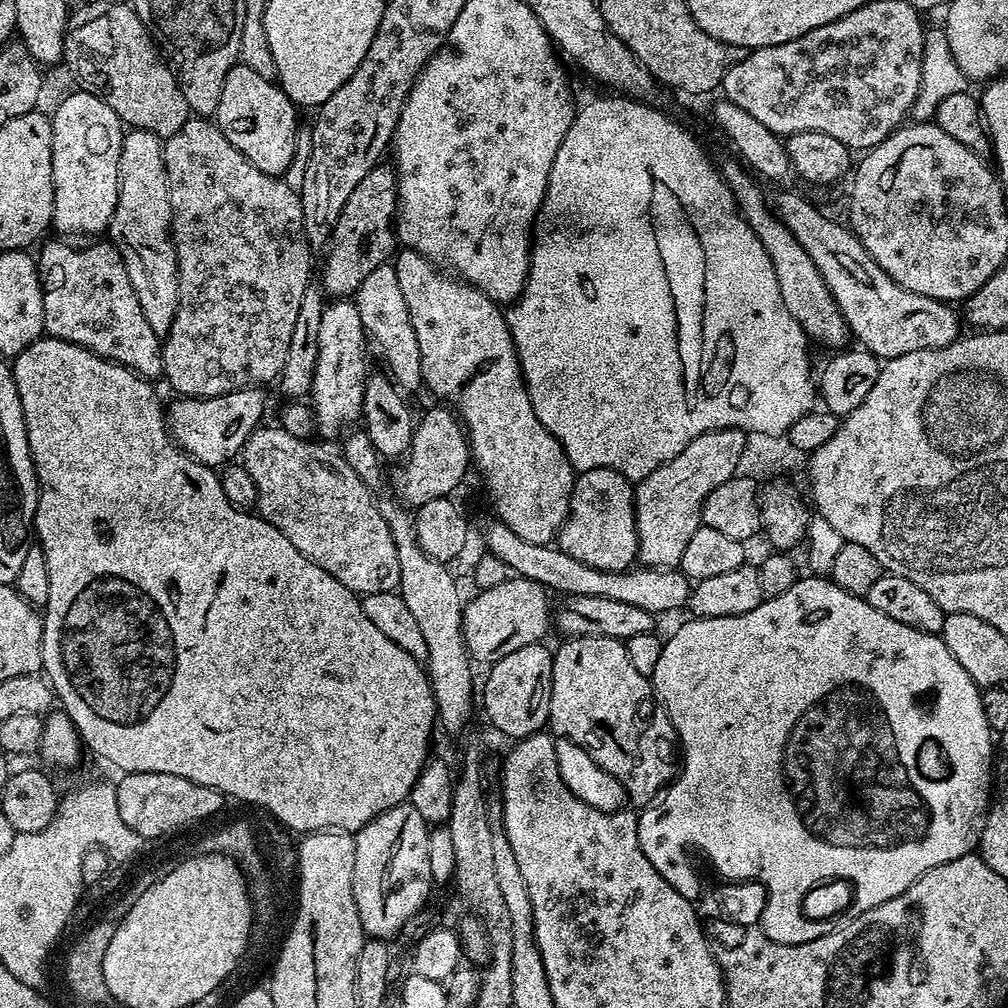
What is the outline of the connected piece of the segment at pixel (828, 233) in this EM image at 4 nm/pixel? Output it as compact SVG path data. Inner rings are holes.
M796 192L773 195L770 204L790 234L794 234L802 250L810 254L810 262L818 266L818 274L822 274L842 310L849 333L855 339L857 336L873 356L881 361L893 360L902 358L902 354L914 354L914 350L950 346L960 339L961 313L957 309L955 312L951 303L926 298L898 286L898 282L894 282L894 278L890 278L890 274L870 258L866 246L862 246L862 242L852 234L847 223L831 220Z

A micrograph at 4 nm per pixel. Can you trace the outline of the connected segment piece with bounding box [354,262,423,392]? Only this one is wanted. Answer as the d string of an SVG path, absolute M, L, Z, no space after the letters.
M385 262L375 267L360 283L354 294L354 303L362 319L365 333L376 340L378 348L386 362L387 373L393 383L401 391L420 390L423 385L421 378L421 355L419 353L418 336L410 320L406 298L399 289L398 274L395 265Z

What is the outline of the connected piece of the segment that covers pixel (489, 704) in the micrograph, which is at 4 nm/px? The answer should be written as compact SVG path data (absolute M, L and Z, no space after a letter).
M547 643L531 644L530 646L522 646L522 650L514 650L514 654L506 654L506 658L502 658L497 664L491 665L487 669L488 677L484 680L484 712L488 715L488 720L501 732L504 736L512 736L513 741L525 740L530 734L545 731L548 724L548 715L550 714L550 690L552 689L552 654L553 649L547 648Z

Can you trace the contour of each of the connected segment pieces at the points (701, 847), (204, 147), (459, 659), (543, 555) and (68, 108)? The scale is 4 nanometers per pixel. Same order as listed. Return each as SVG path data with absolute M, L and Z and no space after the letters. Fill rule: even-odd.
M808 574L805 577L805 580L804 577L797 579L796 584L790 586L790 590L786 590L786 594L767 597L758 606L754 606L754 610L750 610L746 614L723 616L722 618L706 618L705 616L688 618L688 621L672 637L667 637L664 640L662 655L659 656L658 666L654 669L654 674L650 679L652 691L655 692L657 700L664 705L666 714L672 723L672 729L676 731L678 748L682 753L682 767L675 779L669 783L662 799L645 807L639 813L636 821L638 842L642 846L642 854L646 854L646 858L650 858L650 866L654 866L654 870L658 870L658 874L662 874L662 878L666 878L666 882L670 882L670 886L674 886L674 890L678 890L678 894L682 894L682 898L696 902L702 895L700 876L684 861L684 848L697 848L712 863L713 870L718 875L725 876L723 878L725 881L756 881L763 884L767 889L767 900L762 919L762 930L774 942L783 944L797 944L798 942L810 942L814 938L822 938L822 934L830 934L834 930L846 926L854 918L866 914L866 910L874 910L874 906L882 906L882 902L890 902L890 898L898 898L898 894L902 894L902 890L906 890L918 878L922 878L922 874L926 874L926 870L934 870L934 866L942 866L946 862L954 862L954 858L969 855L980 843L980 835L984 829L990 801L994 795L994 733L983 713L981 689L976 687L970 674L966 674L966 670L962 670L962 666L958 666L958 658L954 658L954 654L950 654L950 650L939 635L914 630L914 626L906 626L902 622L894 622L894 618L886 618L886 614L874 610L874 606L870 606L865 597L855 596L842 590L838 585L832 583L831 579L821 578L815 574Z
M189 118L182 126L182 130L178 130L178 134L167 137L163 141L164 146L164 165L166 166L166 178L168 179L168 197L170 198L170 210L172 211L172 242L176 246L176 265L178 266L178 314L174 318L174 322L170 326L168 335L163 337L162 351L164 354L164 375L163 379L168 380L170 387L176 391L177 397L186 396L221 396L227 392L233 392L239 388L251 388L253 386L267 385L267 380L275 381L280 375L280 371L284 369L286 362L286 350L290 350L290 338L294 334L294 321L298 319L298 306L302 306L302 294L306 294L306 290L310 286L311 278L314 276L314 268L312 272L312 255L313 249L306 238L306 230L304 229L304 215L302 214L302 202L300 201L300 193L295 188L291 188L281 177L271 176L262 170L258 170L258 166L254 166L254 162L247 160L238 149L230 142L230 138L226 138L226 134L222 134L222 130L216 127L215 123L208 118Z
M399 499L379 501L382 518L386 518L386 526L390 526L390 534L394 538L394 546L398 550L398 566L400 567L400 597L406 602L406 607L414 614L418 627L422 629L422 638L426 638L428 658L426 671L428 679L432 681L432 693L436 699L436 718L439 727L444 727L450 735L456 736L468 724L472 716L472 667L474 661L468 654L468 646L464 642L462 627L464 624L464 610L460 592L456 589L456 580L452 577L452 568L449 565L430 558L418 546L416 541L416 521L413 513Z
M494 522L488 530L487 551L492 552L498 558L502 558L502 562L506 562L506 566L515 575L532 580L536 584L540 584L543 588L551 590L553 593L564 592L565 597L581 596L582 598L614 598L614 602L630 602L630 606L642 606L642 610L659 614L659 612L672 612L675 608L684 608L688 603L690 595L690 581L683 572L673 570L671 568L646 568L643 566L633 566L626 572L606 572L598 570L594 566L586 566L586 562L578 562L578 558L570 558L570 554L566 554L552 544L535 544L534 542L526 542L526 538L518 538L518 534L514 534L506 525Z
M75 91L50 116L54 182L52 228L69 237L76 236L79 232L103 233L112 221L114 210L118 206L118 166L125 134L118 114L110 110L106 101L93 92Z

